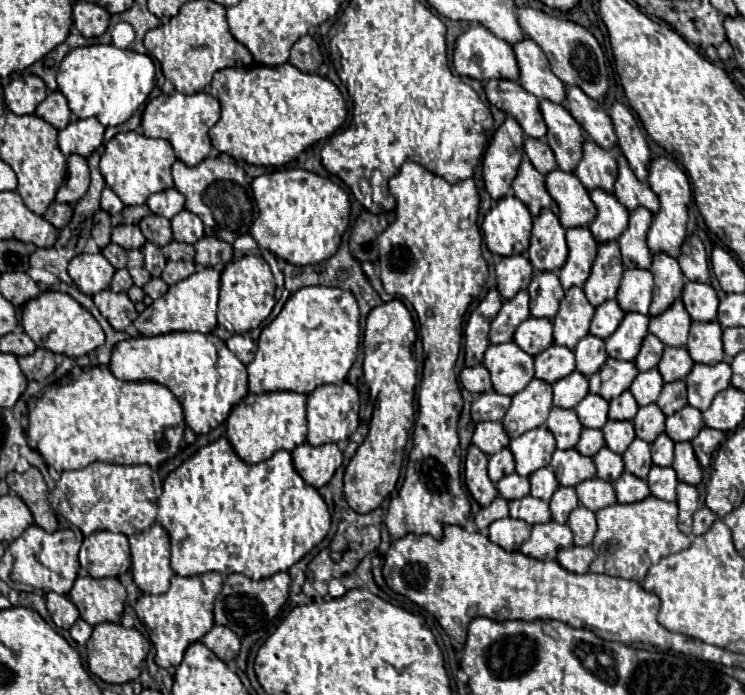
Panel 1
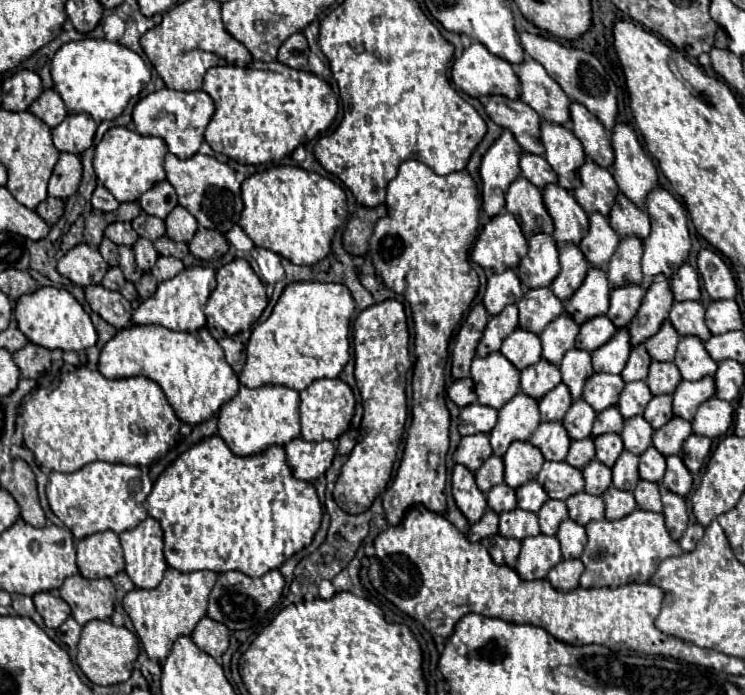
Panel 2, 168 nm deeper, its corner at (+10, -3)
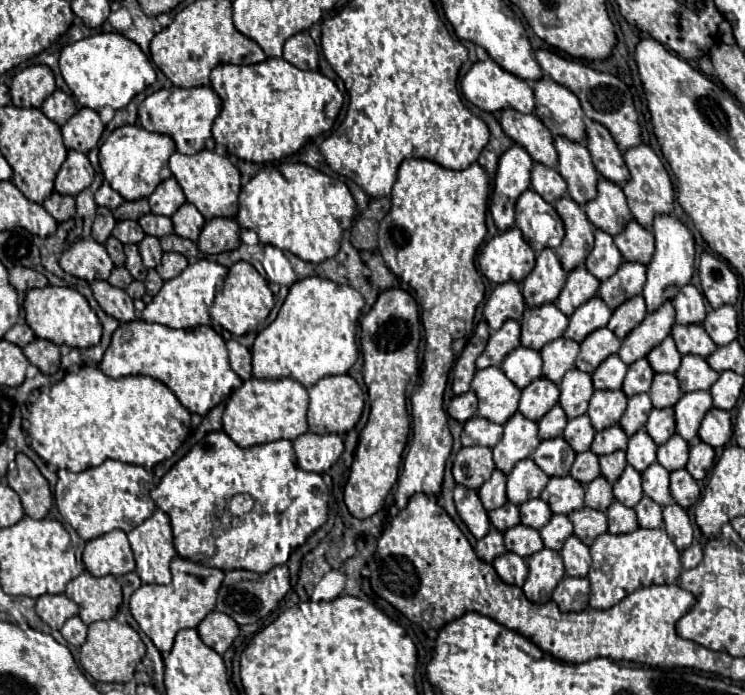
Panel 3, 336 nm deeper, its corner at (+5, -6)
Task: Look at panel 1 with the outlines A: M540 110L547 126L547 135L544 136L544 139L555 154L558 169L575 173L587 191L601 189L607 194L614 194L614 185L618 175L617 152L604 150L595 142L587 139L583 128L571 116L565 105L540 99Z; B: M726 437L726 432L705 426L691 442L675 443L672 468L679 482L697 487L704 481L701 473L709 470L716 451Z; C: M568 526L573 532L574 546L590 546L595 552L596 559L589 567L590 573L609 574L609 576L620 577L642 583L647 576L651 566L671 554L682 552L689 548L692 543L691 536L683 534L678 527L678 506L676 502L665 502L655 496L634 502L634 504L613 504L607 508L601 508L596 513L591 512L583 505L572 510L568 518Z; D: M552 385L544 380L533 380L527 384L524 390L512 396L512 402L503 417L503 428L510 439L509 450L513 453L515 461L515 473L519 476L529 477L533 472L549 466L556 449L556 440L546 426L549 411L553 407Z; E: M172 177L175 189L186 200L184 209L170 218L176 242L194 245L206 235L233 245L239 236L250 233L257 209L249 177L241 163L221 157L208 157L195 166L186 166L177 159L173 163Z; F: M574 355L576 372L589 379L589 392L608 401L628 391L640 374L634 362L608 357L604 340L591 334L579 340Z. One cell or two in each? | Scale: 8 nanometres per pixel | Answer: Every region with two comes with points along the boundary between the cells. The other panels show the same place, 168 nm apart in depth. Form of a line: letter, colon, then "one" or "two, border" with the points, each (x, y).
A: two, border (587, 139), (583, 143), (582, 155), (574, 172)
B: two, border (690, 442), (693, 453), (703, 471)
C: two, border (595, 513), (597, 527), (591, 544)
D: two, border (543, 426), (540, 425), (528, 429), (510, 441)
E: two, border (184, 209), (192, 211), (200, 219), (203, 224), (204, 234)
F: two, border (608, 357), (599, 369), (587, 378)

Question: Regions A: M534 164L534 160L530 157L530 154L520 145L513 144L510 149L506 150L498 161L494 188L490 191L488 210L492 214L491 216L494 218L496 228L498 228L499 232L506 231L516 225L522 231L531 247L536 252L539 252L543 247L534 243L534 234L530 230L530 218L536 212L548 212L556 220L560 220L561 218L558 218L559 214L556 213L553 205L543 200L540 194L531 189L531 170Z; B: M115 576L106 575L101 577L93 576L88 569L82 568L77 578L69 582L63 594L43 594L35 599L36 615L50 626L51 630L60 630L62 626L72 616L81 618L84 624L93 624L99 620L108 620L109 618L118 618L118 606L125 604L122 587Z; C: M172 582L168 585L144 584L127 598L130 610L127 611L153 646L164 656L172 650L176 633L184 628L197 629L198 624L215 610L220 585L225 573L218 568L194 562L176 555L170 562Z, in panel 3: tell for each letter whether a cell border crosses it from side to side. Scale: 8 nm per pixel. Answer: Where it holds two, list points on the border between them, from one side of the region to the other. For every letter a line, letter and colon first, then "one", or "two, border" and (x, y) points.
A: two, border (530, 189), (526, 189), (517, 198), (514, 207), (515, 224)
B: two, border (63, 592), (78, 607), (79, 614)
C: one

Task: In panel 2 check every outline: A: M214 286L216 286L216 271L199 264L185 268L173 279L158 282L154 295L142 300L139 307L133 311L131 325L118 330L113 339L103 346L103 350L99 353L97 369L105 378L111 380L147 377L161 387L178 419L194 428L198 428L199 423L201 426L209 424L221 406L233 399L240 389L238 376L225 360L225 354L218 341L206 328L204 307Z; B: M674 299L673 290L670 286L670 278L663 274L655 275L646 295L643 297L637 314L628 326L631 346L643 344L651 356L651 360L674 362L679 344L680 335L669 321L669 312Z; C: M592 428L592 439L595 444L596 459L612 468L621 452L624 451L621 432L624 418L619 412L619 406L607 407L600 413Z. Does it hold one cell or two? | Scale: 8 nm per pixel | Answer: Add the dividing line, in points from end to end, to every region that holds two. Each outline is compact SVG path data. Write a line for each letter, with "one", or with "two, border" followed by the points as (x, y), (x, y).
A: two, border (131, 325), (161, 324), (170, 330), (181, 331), (205, 328)
B: two, border (667, 318), (655, 332), (643, 343)
C: two, border (620, 434), (616, 432), (602, 432), (592, 436)

